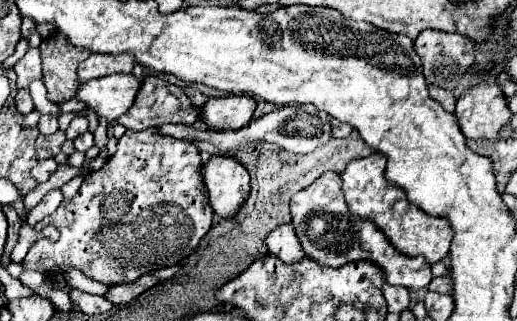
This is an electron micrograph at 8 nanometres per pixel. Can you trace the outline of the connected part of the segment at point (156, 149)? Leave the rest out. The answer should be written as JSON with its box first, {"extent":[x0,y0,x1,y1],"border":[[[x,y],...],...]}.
{"extent":[22,128,214,286],"border":[[[148,128],[142,132],[126,130],[126,134],[118,140],[118,152],[108,158],[104,168],[88,174],[82,188],[72,200],[62,200],[54,214],[46,216],[34,226],[38,232],[44,226],[54,226],[60,232],[60,238],[58,242],[50,242],[46,238],[38,240],[28,250],[22,266],[26,270],[38,270],[44,274],[60,274],[66,268],[76,268],[88,278],[102,282],[104,286],[114,286],[136,282],[140,276],[152,270],[178,264],[198,248],[200,240],[212,226],[214,212],[210,210],[208,192],[200,170],[202,160],[194,144],[166,140],[164,136],[158,136],[156,128]]]}

